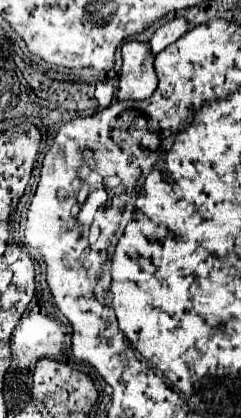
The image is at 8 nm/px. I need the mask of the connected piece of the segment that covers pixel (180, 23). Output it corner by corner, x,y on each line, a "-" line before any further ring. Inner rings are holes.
177,17
177,19
165,23
163,27
159,27
159,29
155,31
153,39
149,41
151,53
153,53
153,55
161,53
167,45
175,43
175,41
177,41
183,33
187,33
187,31
189,31
189,25
187,25
187,21
185,21
183,17

